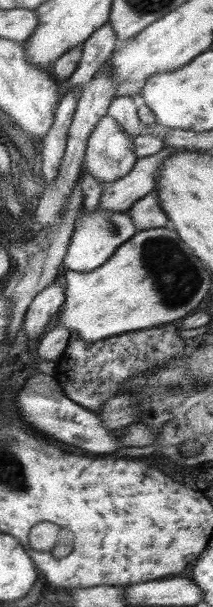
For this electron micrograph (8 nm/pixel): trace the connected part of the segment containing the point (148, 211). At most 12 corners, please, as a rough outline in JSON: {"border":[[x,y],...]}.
{"border":[[156,190],[127,213],[137,231],[170,226]]}

